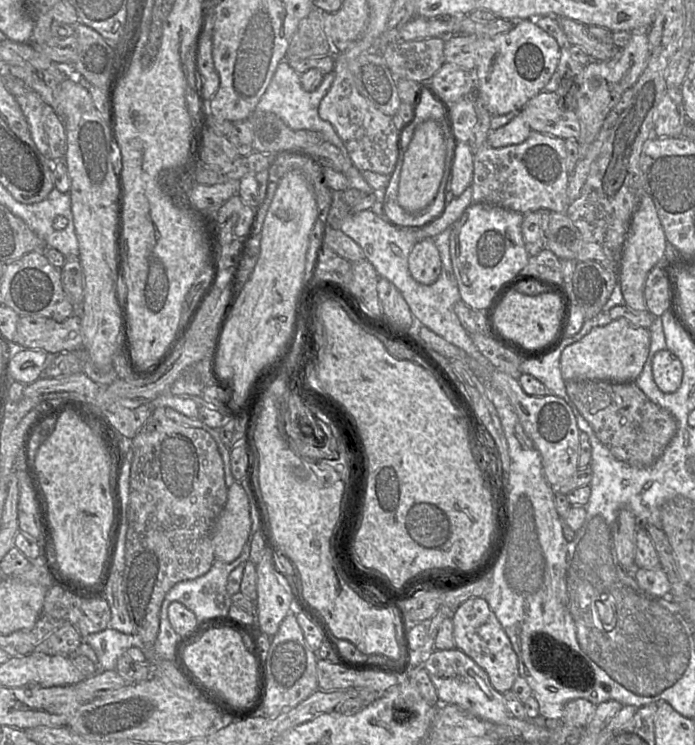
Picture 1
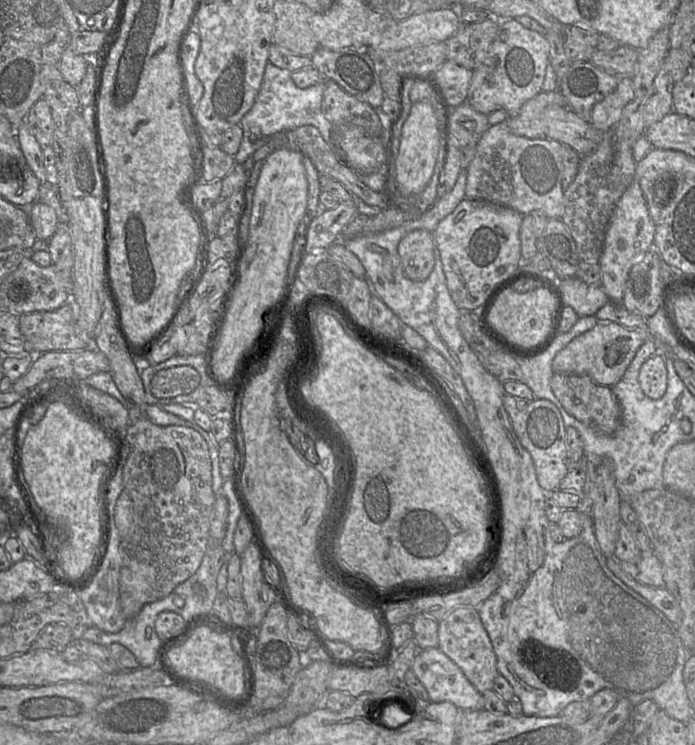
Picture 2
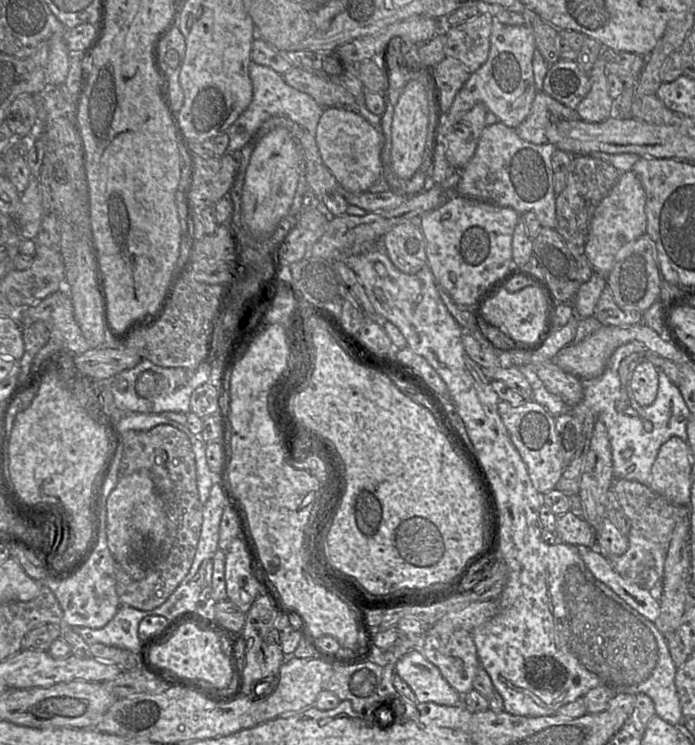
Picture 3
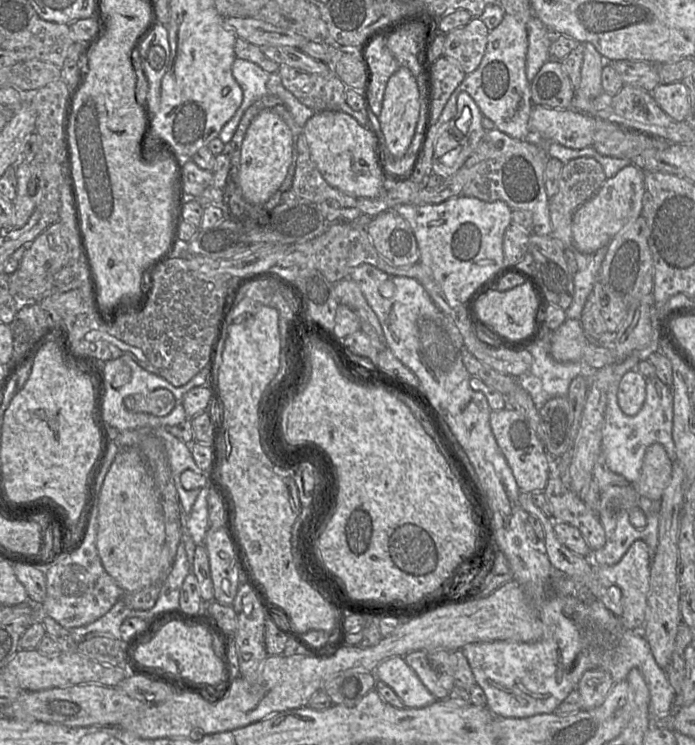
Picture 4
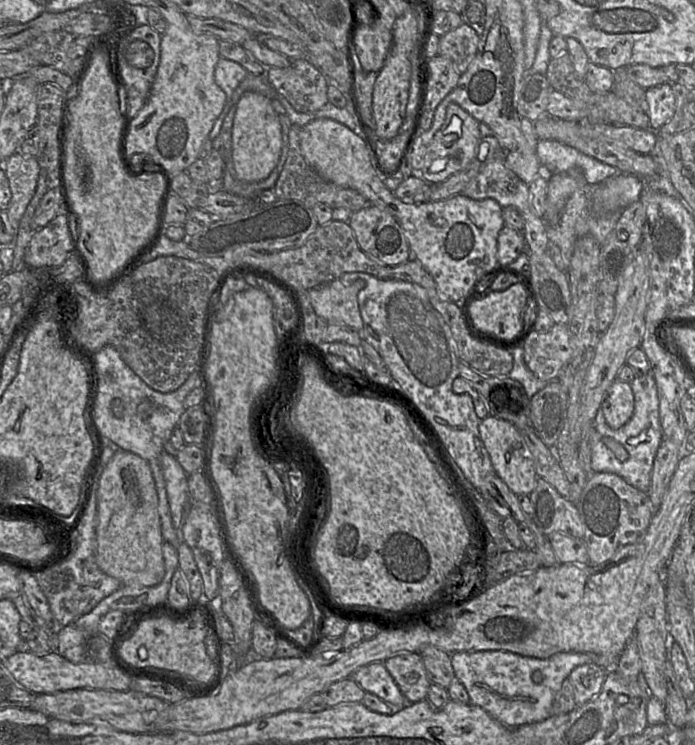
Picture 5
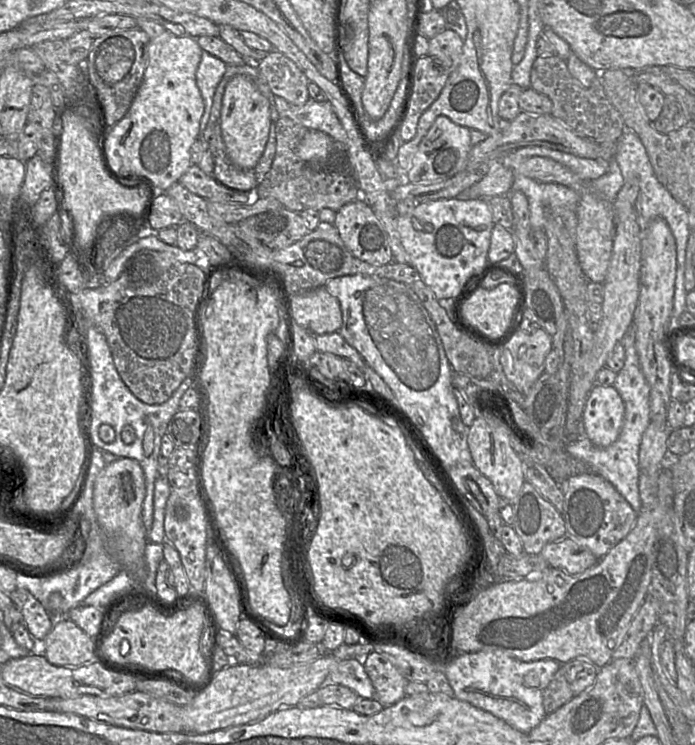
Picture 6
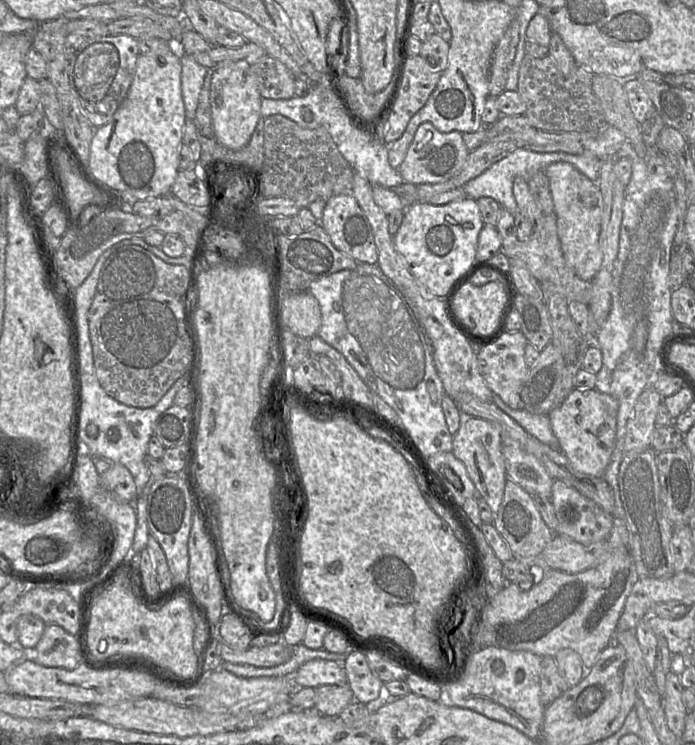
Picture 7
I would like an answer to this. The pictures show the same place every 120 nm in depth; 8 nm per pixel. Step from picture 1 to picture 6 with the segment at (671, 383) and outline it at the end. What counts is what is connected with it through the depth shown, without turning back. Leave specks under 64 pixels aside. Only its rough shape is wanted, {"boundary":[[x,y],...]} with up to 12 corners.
{"boundary":[[595,385],[583,434],[596,446],[618,439],[625,404],[617,389]]}

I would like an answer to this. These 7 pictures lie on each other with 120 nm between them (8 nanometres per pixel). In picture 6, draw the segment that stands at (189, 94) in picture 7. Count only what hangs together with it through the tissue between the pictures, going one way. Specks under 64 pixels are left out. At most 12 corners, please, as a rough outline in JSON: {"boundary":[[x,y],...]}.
{"boundary":[[202,52],[196,83],[205,105],[204,132],[227,64]]}

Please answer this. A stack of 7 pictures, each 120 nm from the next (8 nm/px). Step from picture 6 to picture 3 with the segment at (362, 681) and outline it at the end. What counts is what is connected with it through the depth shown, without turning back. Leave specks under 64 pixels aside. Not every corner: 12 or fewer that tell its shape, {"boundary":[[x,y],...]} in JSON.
{"boundary":[[419,649],[395,672],[421,703],[457,706],[462,695]]}

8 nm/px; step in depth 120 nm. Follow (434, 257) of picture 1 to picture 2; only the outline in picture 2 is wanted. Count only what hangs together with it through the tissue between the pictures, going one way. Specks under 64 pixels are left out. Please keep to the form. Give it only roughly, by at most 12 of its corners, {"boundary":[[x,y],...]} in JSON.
{"boundary":[[413,230],[397,251],[405,275],[424,281],[434,267],[434,239]]}

